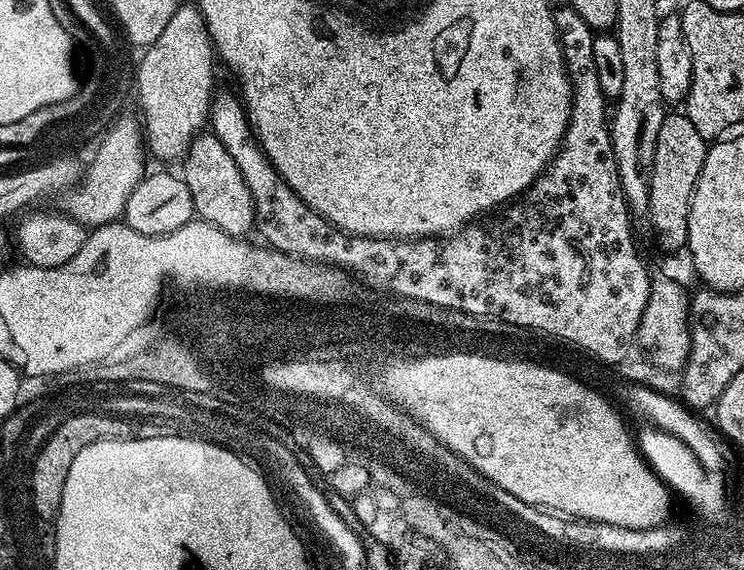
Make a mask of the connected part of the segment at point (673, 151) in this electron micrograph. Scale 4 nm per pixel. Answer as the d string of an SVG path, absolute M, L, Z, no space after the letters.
M676 110L665 115L661 130L658 132L657 146L654 147L652 173L649 178L649 208L647 223L652 223L656 240L668 252L676 252L688 243L688 211L692 195L702 170L709 145L694 130L694 122L683 111Z

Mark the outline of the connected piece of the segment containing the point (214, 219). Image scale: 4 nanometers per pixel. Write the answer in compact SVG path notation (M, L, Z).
M211 132L199 134L185 152L183 164L182 175L190 189L191 198L194 199L196 216L218 226L231 236L242 238L249 235L255 225L253 199L250 198L249 187L246 186L237 163L227 153L222 142Z

